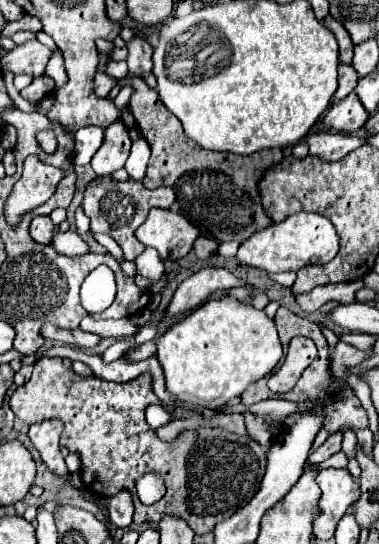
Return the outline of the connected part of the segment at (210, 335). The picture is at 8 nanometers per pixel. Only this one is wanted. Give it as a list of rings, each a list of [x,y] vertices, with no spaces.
[[[235,298],[205,302],[193,314],[173,324],[157,342],[157,358],[165,372],[165,388],[177,398],[177,404],[173,404],[175,408],[181,408],[183,402],[209,410],[223,408],[231,398],[241,396],[249,384],[271,374],[281,356],[281,342],[273,320],[269,320],[263,310],[253,310],[251,306],[235,302]]]

